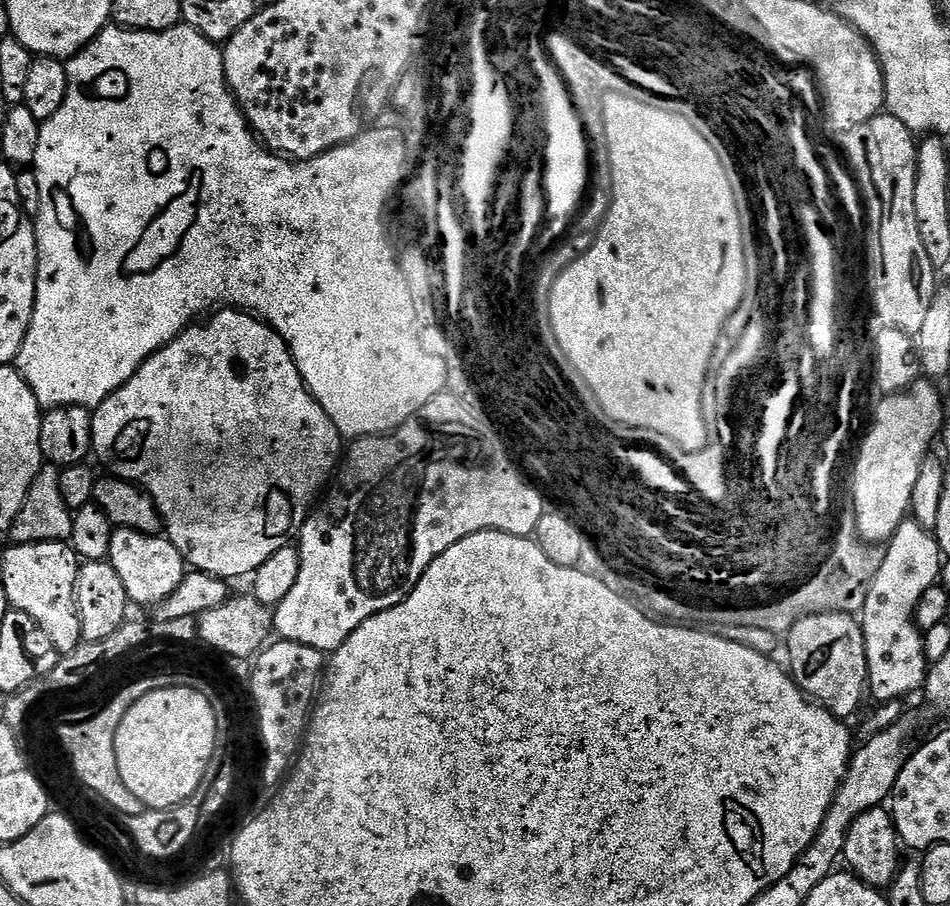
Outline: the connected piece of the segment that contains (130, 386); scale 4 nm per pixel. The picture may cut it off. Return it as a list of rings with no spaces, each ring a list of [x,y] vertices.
[[[220,310],[212,318],[208,328],[196,328],[197,326],[185,328],[178,338],[174,338],[165,348],[154,353],[138,369],[134,378],[127,380],[117,392],[107,396],[94,409],[92,412],[92,451],[95,459],[100,459],[108,467],[105,469],[109,473],[132,481],[143,491],[152,495],[152,501],[156,503],[160,517],[164,519],[166,539],[180,551],[189,569],[216,576],[219,580],[235,582],[239,576],[251,577],[256,568],[262,566],[266,558],[270,558],[270,554],[278,554],[278,550],[289,547],[293,543],[300,527],[313,511],[322,489],[333,479],[341,463],[342,437],[334,426],[334,422],[330,422],[326,410],[322,410],[322,406],[304,385],[304,379],[300,376],[288,344],[269,324],[239,310]]]

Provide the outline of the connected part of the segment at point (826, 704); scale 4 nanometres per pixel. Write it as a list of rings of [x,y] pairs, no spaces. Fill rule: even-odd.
[[[831,612],[802,618],[786,633],[786,652],[787,648],[789,664],[787,667],[790,669],[790,675],[809,700],[816,701],[820,707],[841,718],[849,718],[848,716],[854,715],[859,710],[864,696],[866,700],[868,663],[866,662],[864,628],[855,615],[846,612]]]

